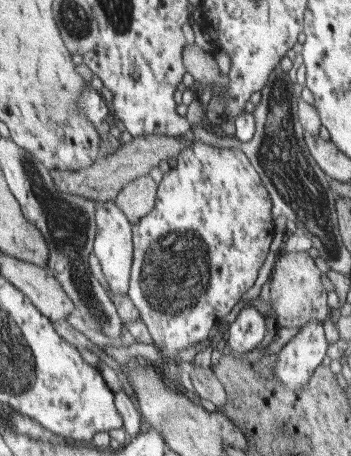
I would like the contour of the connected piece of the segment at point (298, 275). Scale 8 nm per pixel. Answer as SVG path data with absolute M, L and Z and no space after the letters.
M307 251L279 254L274 268L271 274L270 303L276 310L275 318L279 327L294 329L305 326L310 320L324 321L327 316L331 316L331 308L327 305L328 292L321 283L321 270Z

